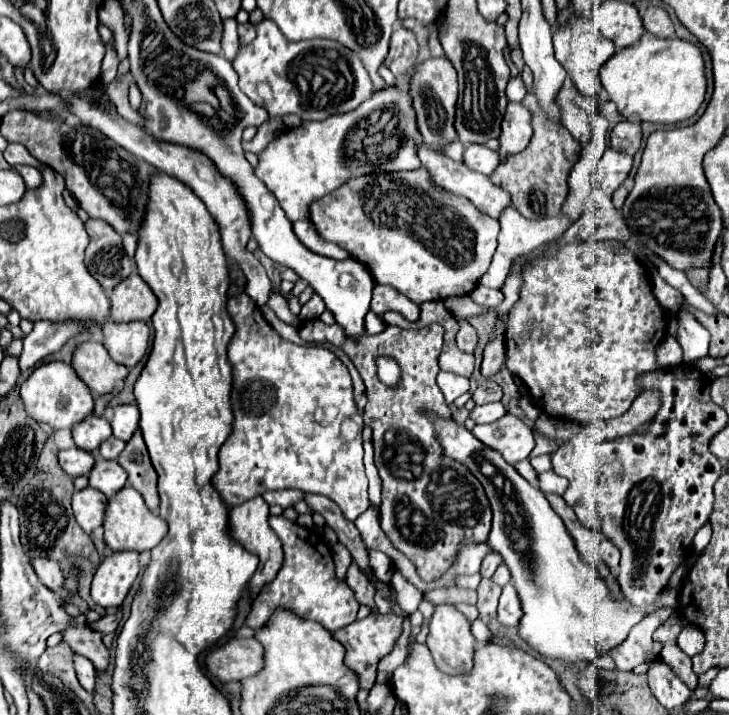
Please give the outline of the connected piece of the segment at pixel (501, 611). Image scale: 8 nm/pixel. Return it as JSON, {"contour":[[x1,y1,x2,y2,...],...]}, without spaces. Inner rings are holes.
{"contour":[[506,584,502,588,502,596,498,604,498,622,504,626,516,626,516,620,520,620,520,600,516,596,514,586]]}

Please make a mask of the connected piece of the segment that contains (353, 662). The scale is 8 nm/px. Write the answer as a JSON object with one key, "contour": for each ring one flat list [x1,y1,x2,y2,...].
{"contour":[[366,616,364,620,356,620,352,624,348,624,346,628,342,630,336,630,334,632,334,638,344,644,346,648,346,664,348,668,352,668,358,678,360,678,360,688,366,688,370,690,374,686,374,680,376,680,376,666,378,662,392,652,394,644,396,644,396,638,398,634,402,632,402,618,400,616]]}

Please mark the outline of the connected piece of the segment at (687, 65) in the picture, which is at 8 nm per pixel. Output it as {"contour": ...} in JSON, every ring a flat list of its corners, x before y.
{"contour":[[644,32,640,42,632,48,616,52,612,60,604,64,600,80,626,120,678,124,692,118,706,96,706,76,700,48,680,38,660,40,648,32]]}

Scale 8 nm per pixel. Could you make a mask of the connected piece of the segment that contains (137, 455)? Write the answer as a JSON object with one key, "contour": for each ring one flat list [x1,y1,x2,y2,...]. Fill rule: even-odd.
{"contour":[[138,430,132,440,126,444,124,452,118,458,120,466,128,472,128,484,138,490,146,502,146,506,156,512,160,500,156,490,156,470,150,464,150,456,146,450,146,444,142,440,142,432]]}

